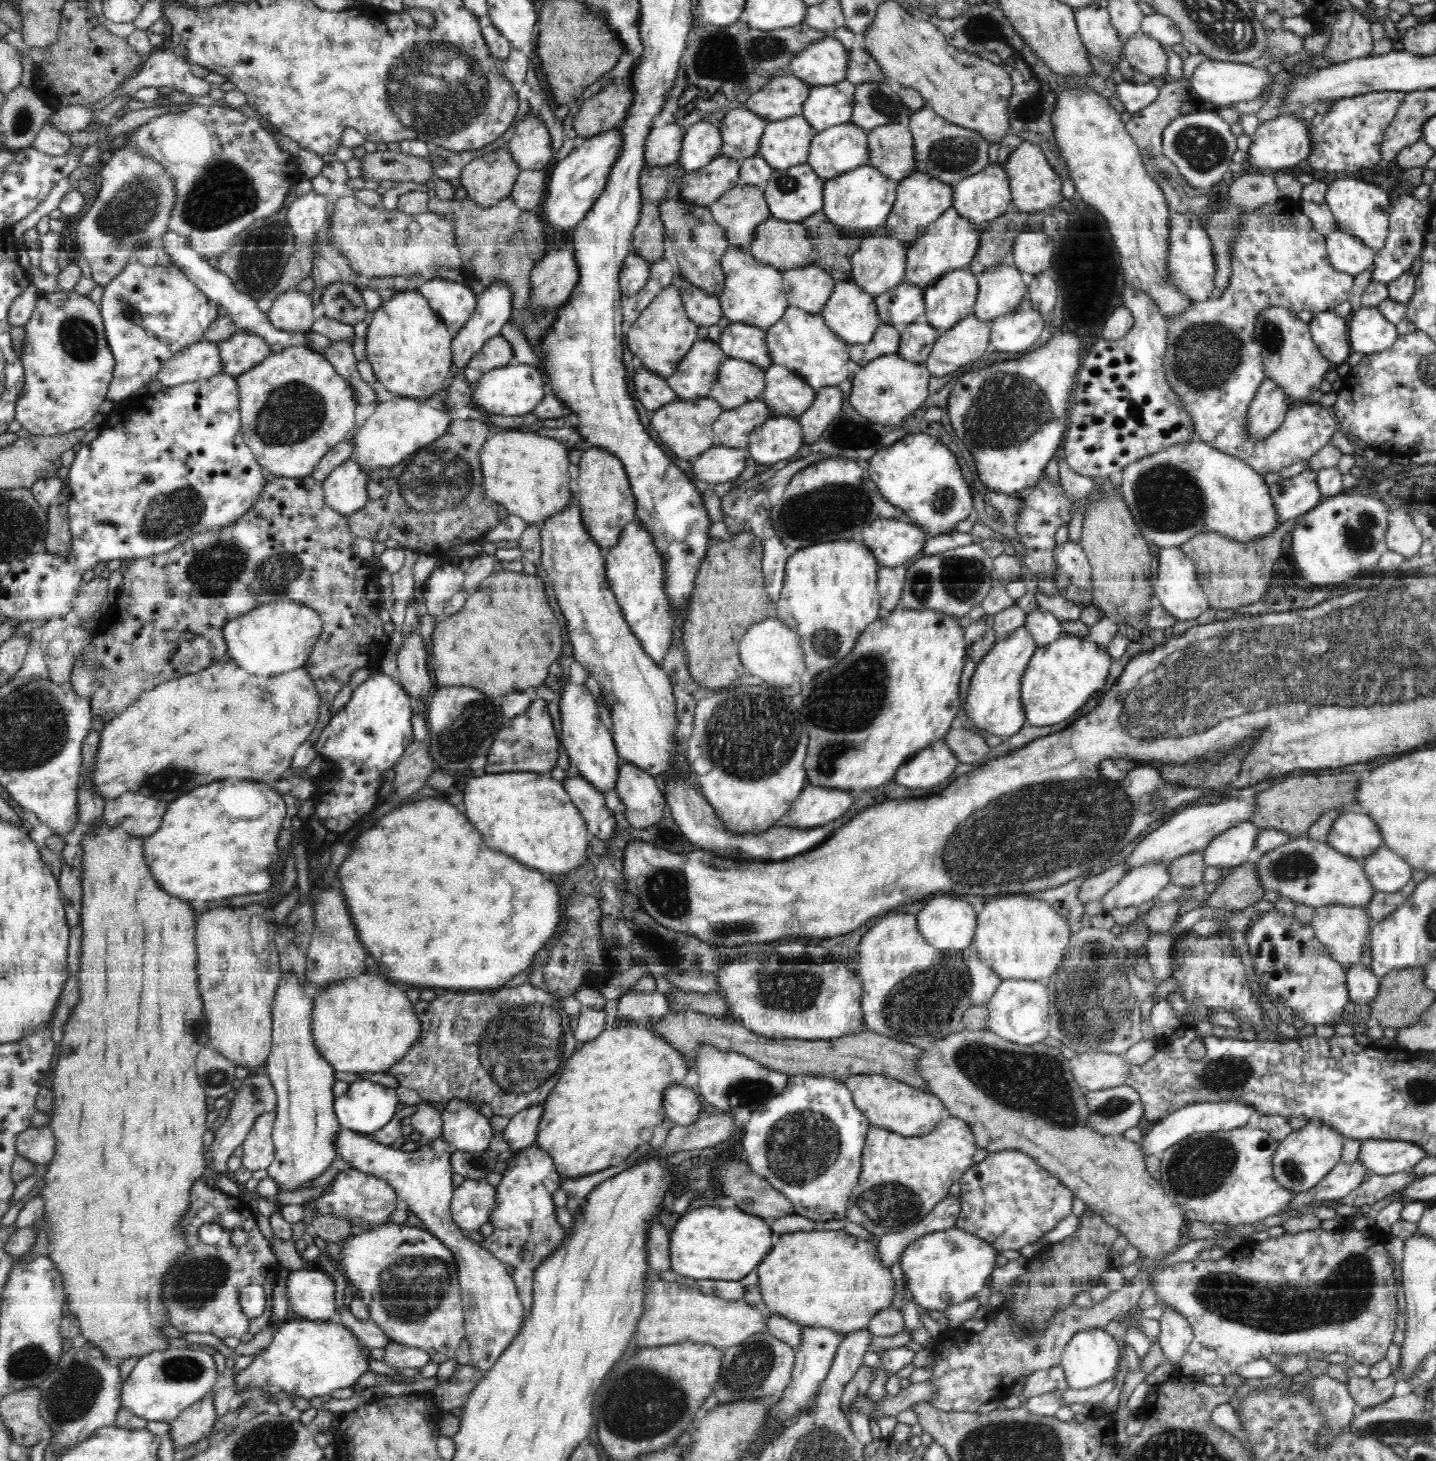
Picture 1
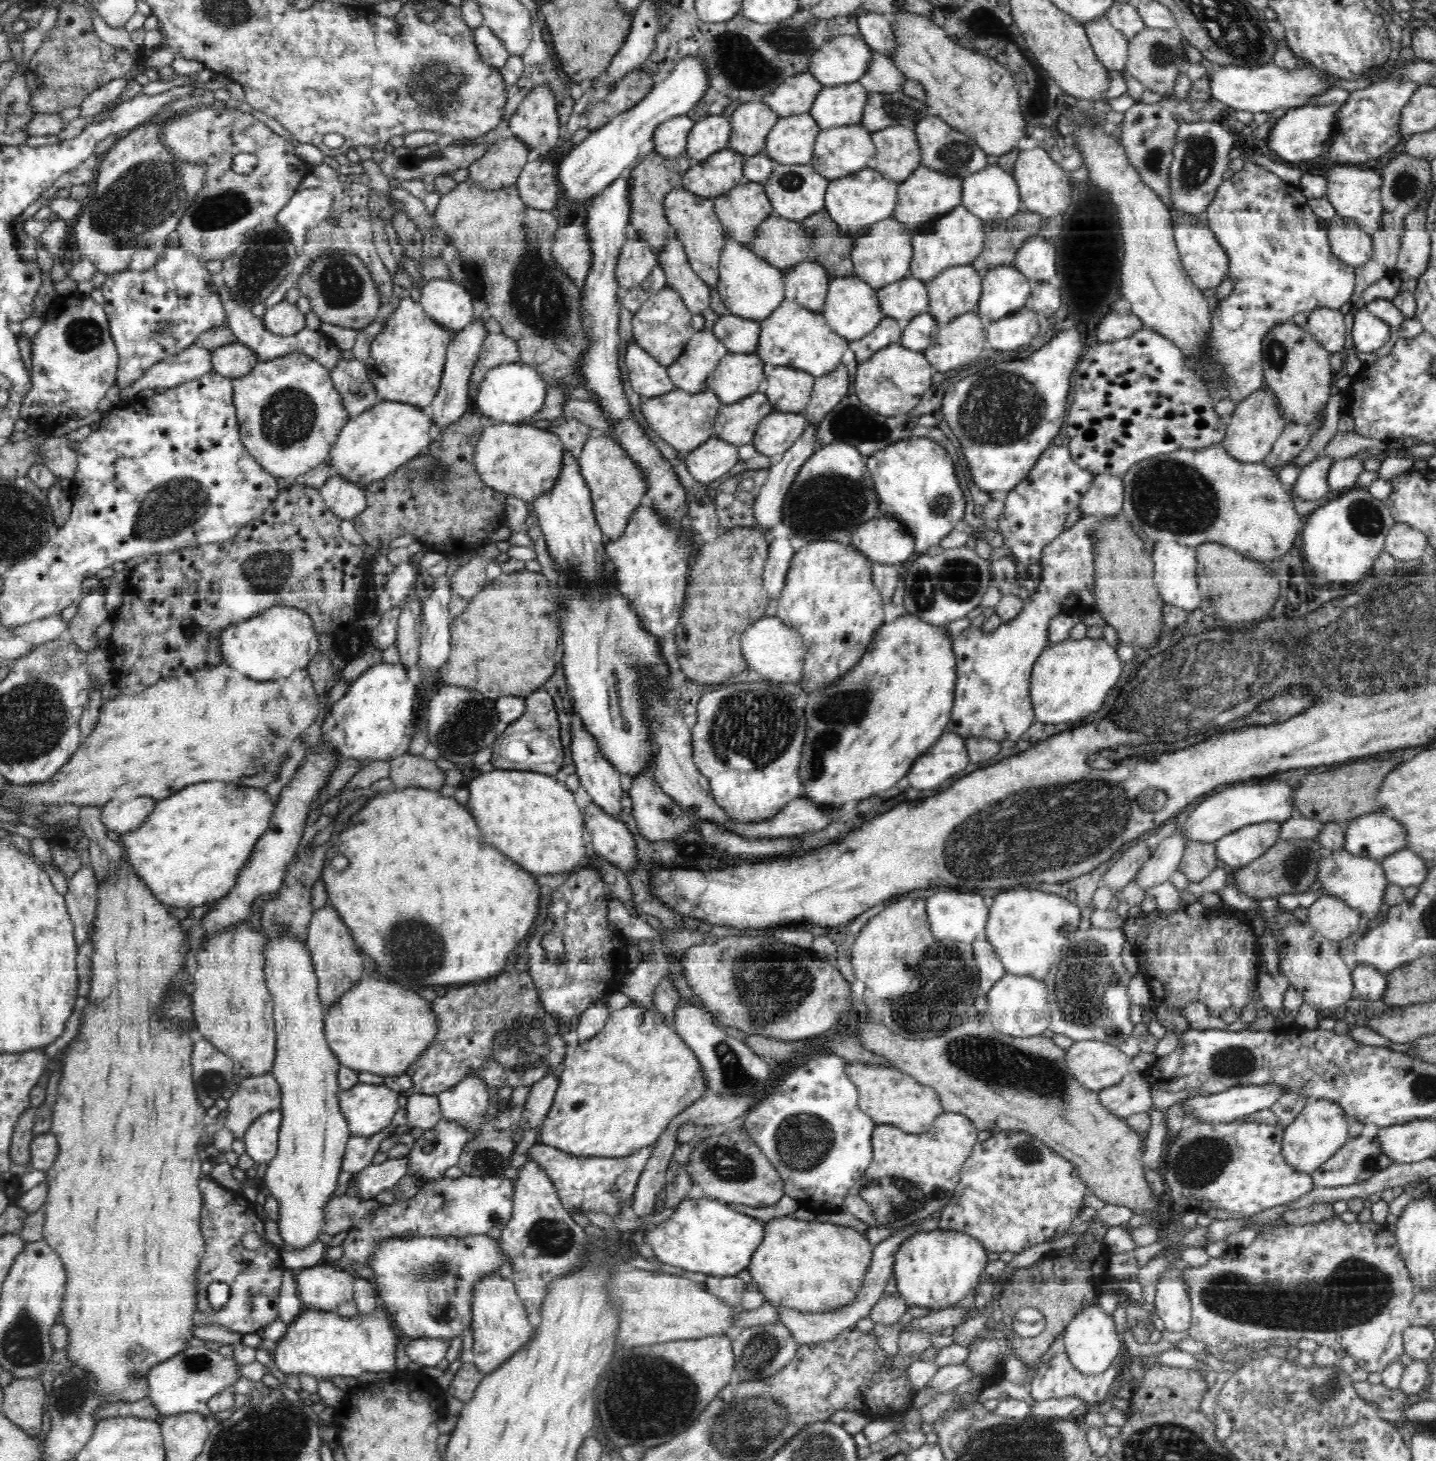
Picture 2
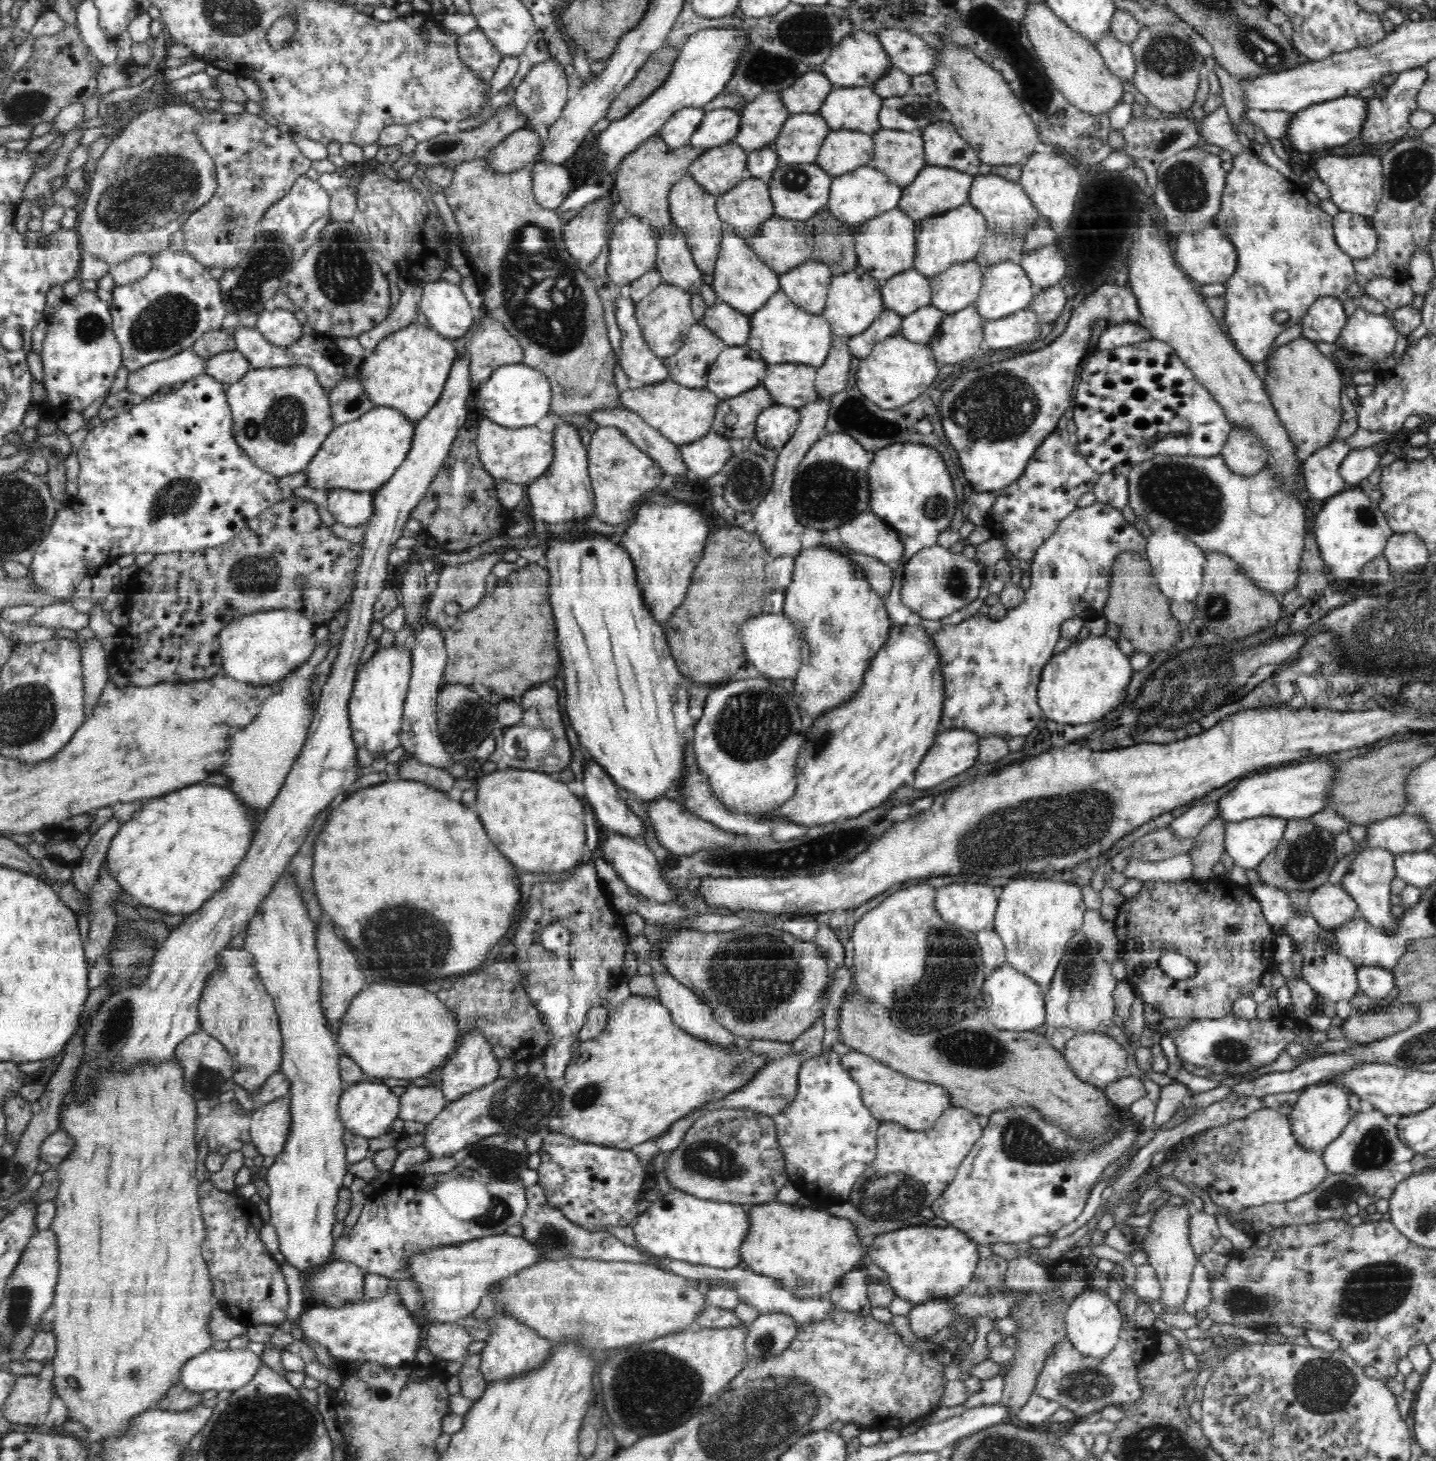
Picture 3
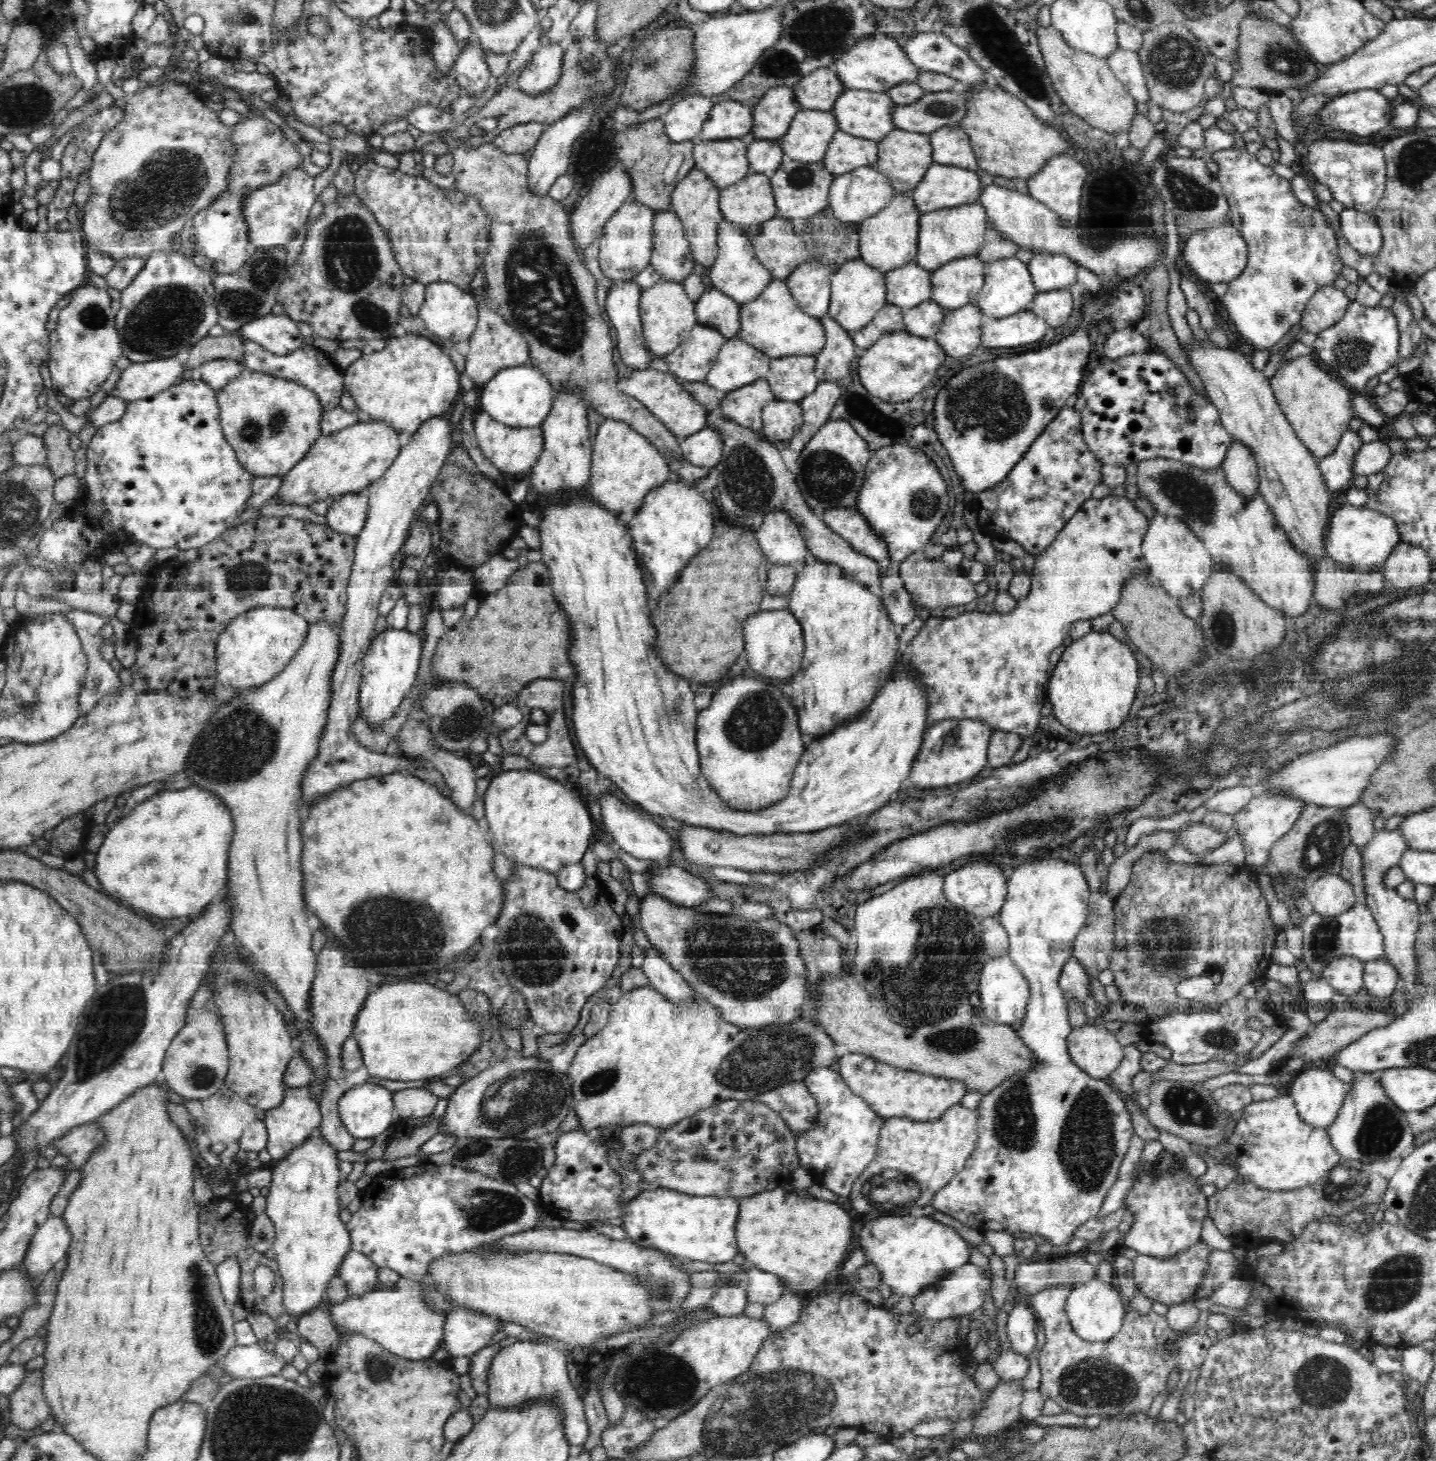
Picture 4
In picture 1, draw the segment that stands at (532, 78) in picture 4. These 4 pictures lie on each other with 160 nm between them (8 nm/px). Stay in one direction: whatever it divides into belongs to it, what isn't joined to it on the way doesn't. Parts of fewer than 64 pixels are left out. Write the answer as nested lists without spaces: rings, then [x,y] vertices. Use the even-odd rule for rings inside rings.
[[[533,114],[518,122],[508,149],[521,171],[543,170],[555,152],[546,125]]]

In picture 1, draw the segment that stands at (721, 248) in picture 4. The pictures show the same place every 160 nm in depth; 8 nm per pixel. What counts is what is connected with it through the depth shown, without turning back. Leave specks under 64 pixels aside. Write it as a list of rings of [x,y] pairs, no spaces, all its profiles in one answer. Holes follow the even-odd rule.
[[[728,247],[721,258],[725,288],[721,292],[721,312],[732,323],[747,323],[764,329],[779,322],[789,308],[783,273],[768,263],[756,260],[747,248]]]

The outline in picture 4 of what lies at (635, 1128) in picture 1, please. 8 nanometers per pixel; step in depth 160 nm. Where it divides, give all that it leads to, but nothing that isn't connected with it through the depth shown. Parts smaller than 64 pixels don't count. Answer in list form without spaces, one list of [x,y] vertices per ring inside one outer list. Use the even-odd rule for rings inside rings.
[[[649,985],[638,986],[622,993],[618,1001],[611,1005],[608,1024],[593,1038],[588,1039],[579,1047],[567,1073],[572,1078],[572,1096],[574,1102],[576,1102],[575,1110],[580,1131],[587,1133],[591,1130],[597,1130],[603,1133],[604,1138],[615,1139],[615,1131],[624,1128],[624,1126],[630,1126],[630,1124],[646,1122],[658,1129],[665,1129],[676,1124],[676,1122],[680,1122],[682,1118],[690,1118],[692,1114],[696,1114],[696,1112],[704,1110],[705,1107],[714,1106],[719,1102],[728,1099],[754,1099],[759,1094],[771,1091],[780,1085],[786,1085],[794,1082],[794,1080],[806,1080],[811,1070],[828,1066],[830,1062],[836,1060],[832,1050],[834,1050],[834,1040],[830,1040],[830,1036],[826,1036],[826,1032],[822,1034],[816,1028],[814,1022],[806,1024],[806,1020],[794,1020],[794,1022],[788,1022],[788,1026],[764,1026],[760,1030],[752,1030],[751,1027],[740,1027],[736,1026],[735,1023],[726,1022],[723,1018],[720,1018],[719,1010],[710,1002],[703,1002],[703,999],[690,1003],[672,1002],[670,998],[666,998]]]

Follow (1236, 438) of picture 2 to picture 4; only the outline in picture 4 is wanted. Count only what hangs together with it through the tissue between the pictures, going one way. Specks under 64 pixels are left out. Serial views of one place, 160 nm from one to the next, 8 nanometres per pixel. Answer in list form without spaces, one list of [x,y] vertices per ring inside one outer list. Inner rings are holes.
[[[1233,442],[1224,457],[1221,469],[1226,481],[1240,497],[1251,500],[1259,492],[1259,470],[1252,449],[1244,443]]]

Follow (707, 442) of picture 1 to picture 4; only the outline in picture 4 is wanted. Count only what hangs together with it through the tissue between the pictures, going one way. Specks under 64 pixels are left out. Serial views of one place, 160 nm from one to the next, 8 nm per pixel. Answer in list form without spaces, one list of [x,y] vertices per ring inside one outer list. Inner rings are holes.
[[[653,367],[634,370],[631,377],[626,378],[625,393],[631,398],[639,400],[656,419],[660,420],[678,438],[696,434],[696,431],[707,427],[707,411],[670,373],[660,372]]]

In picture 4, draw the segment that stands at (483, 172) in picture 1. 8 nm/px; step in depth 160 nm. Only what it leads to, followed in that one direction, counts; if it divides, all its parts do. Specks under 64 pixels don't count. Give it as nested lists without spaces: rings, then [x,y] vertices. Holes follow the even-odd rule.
[[[518,123],[506,130],[502,130],[500,136],[497,136],[492,143],[500,150],[508,153],[527,155],[536,146],[546,129],[544,123]]]

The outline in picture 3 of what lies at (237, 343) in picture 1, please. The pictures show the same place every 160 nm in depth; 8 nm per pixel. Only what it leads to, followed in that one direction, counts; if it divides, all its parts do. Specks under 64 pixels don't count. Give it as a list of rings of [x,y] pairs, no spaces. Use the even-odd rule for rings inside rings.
[[[237,350],[216,354],[206,360],[204,372],[225,383],[238,382],[250,369],[250,362]]]

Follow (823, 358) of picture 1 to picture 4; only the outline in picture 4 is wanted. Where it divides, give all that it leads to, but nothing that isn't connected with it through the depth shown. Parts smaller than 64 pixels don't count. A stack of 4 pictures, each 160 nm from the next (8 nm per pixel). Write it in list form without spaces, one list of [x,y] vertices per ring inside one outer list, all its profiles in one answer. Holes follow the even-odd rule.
[[[773,279],[764,293],[741,306],[738,338],[772,359],[789,355],[818,357],[825,346],[824,328],[811,315],[803,312],[788,291],[784,279]]]

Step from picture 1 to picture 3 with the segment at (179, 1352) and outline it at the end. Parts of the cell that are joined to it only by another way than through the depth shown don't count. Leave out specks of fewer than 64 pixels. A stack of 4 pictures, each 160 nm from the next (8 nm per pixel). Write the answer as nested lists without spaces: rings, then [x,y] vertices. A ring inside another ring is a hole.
[[[248,1348],[215,1350],[208,1349],[207,1352],[200,1353],[192,1357],[183,1366],[183,1375],[180,1376],[180,1386],[188,1393],[202,1395],[204,1392],[214,1390],[217,1393],[222,1391],[234,1391],[247,1386],[264,1366],[260,1356],[253,1353]]]

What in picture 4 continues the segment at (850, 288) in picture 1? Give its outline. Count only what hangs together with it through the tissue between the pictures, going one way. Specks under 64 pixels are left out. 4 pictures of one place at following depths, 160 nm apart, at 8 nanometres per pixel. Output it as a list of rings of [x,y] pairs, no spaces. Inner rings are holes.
[[[861,258],[845,262],[831,276],[829,316],[844,329],[853,332],[867,326],[887,303],[886,273],[876,270]]]

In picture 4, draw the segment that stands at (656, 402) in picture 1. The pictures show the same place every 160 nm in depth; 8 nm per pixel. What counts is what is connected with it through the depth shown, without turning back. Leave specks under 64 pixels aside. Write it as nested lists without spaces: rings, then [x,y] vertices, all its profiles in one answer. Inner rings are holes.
[[[614,281],[609,290],[606,300],[606,311],[610,321],[616,328],[618,345],[615,349],[616,358],[632,370],[644,370],[653,366],[654,356],[649,353],[645,346],[641,317],[640,317],[640,300],[642,298],[642,288],[640,284],[632,281]]]

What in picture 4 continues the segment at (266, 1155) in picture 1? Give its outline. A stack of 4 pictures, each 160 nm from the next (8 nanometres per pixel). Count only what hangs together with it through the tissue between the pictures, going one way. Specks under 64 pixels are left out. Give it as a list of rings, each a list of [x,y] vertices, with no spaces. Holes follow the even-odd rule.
[[[307,1085],[287,1089],[283,1101],[275,1109],[266,1111],[263,1119],[268,1133],[265,1148],[272,1158],[283,1159],[318,1130],[322,1120],[319,1104],[320,1101],[315,1098],[314,1090]]]

